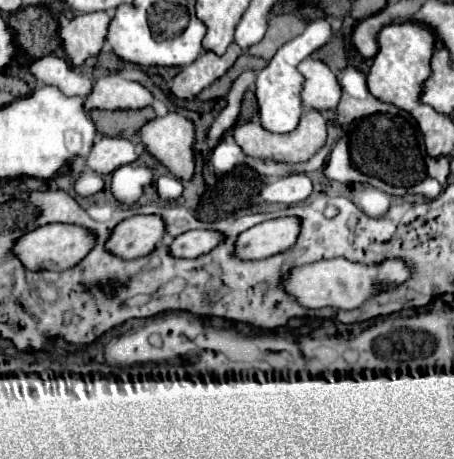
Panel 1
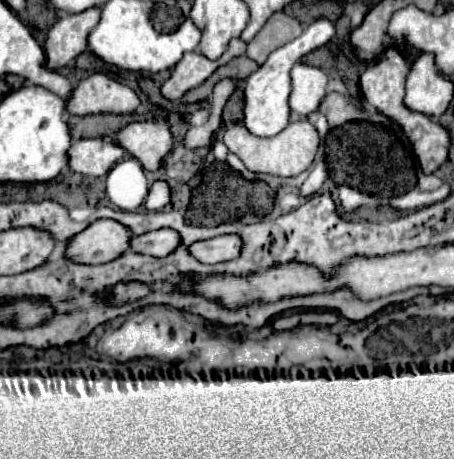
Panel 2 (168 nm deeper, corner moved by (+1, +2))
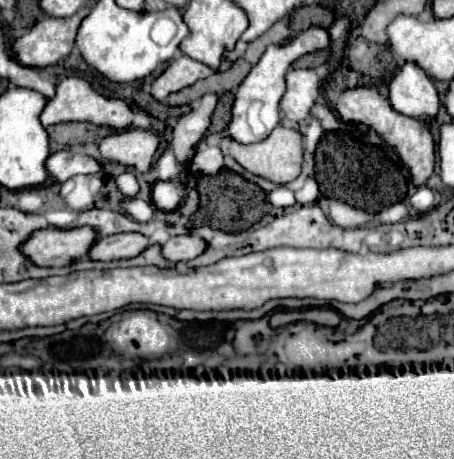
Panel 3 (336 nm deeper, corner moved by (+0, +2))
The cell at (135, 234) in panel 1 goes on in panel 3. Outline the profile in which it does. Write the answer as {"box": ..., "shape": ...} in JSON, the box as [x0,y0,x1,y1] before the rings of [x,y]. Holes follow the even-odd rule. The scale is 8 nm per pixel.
{"box":[23,226,99,266],"shape":[[[91,226],[73,230],[45,228],[33,232],[31,240],[23,244],[23,254],[39,266],[71,266],[89,254],[97,238],[99,232]]]}

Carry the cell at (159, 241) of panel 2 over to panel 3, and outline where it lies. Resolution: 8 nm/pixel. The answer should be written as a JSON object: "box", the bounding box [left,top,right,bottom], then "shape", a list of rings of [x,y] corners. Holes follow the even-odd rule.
{"box":[89,232,149,260],"shape":[[[137,232],[129,234],[113,234],[103,236],[95,242],[95,248],[91,248],[89,258],[91,260],[119,260],[119,258],[135,258],[149,246],[149,238]]]}

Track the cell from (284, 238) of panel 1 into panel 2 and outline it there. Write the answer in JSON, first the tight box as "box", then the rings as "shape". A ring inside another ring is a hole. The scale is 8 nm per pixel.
{"box":[190,234,242,264],"shape":[[[234,234],[226,236],[216,236],[210,240],[198,240],[190,244],[190,254],[204,264],[216,264],[222,260],[232,260],[240,254],[242,240]]]}

